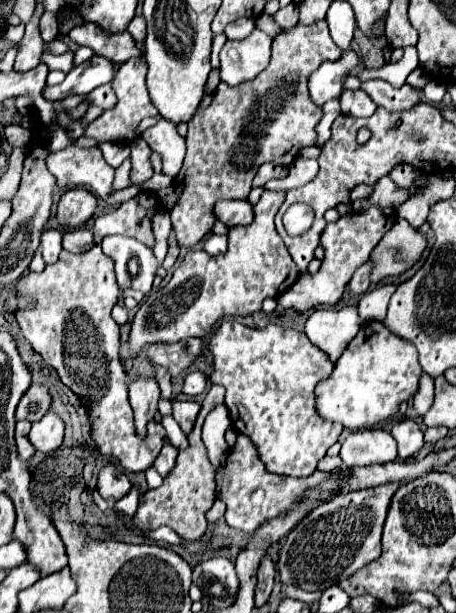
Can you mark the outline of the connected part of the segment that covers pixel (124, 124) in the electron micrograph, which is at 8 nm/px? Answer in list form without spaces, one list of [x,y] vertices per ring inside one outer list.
[[[132,59],[122,63],[120,71],[116,73],[114,81],[112,81],[112,89],[116,93],[116,105],[112,109],[102,111],[102,115],[98,119],[94,119],[86,131],[84,137],[90,137],[98,143],[98,147],[102,143],[126,143],[130,145],[132,141],[136,141],[138,135],[138,125],[144,117],[154,117],[158,115],[158,109],[152,105],[150,97],[148,97],[148,89],[146,89],[146,73],[148,73],[148,65],[144,59]]]

